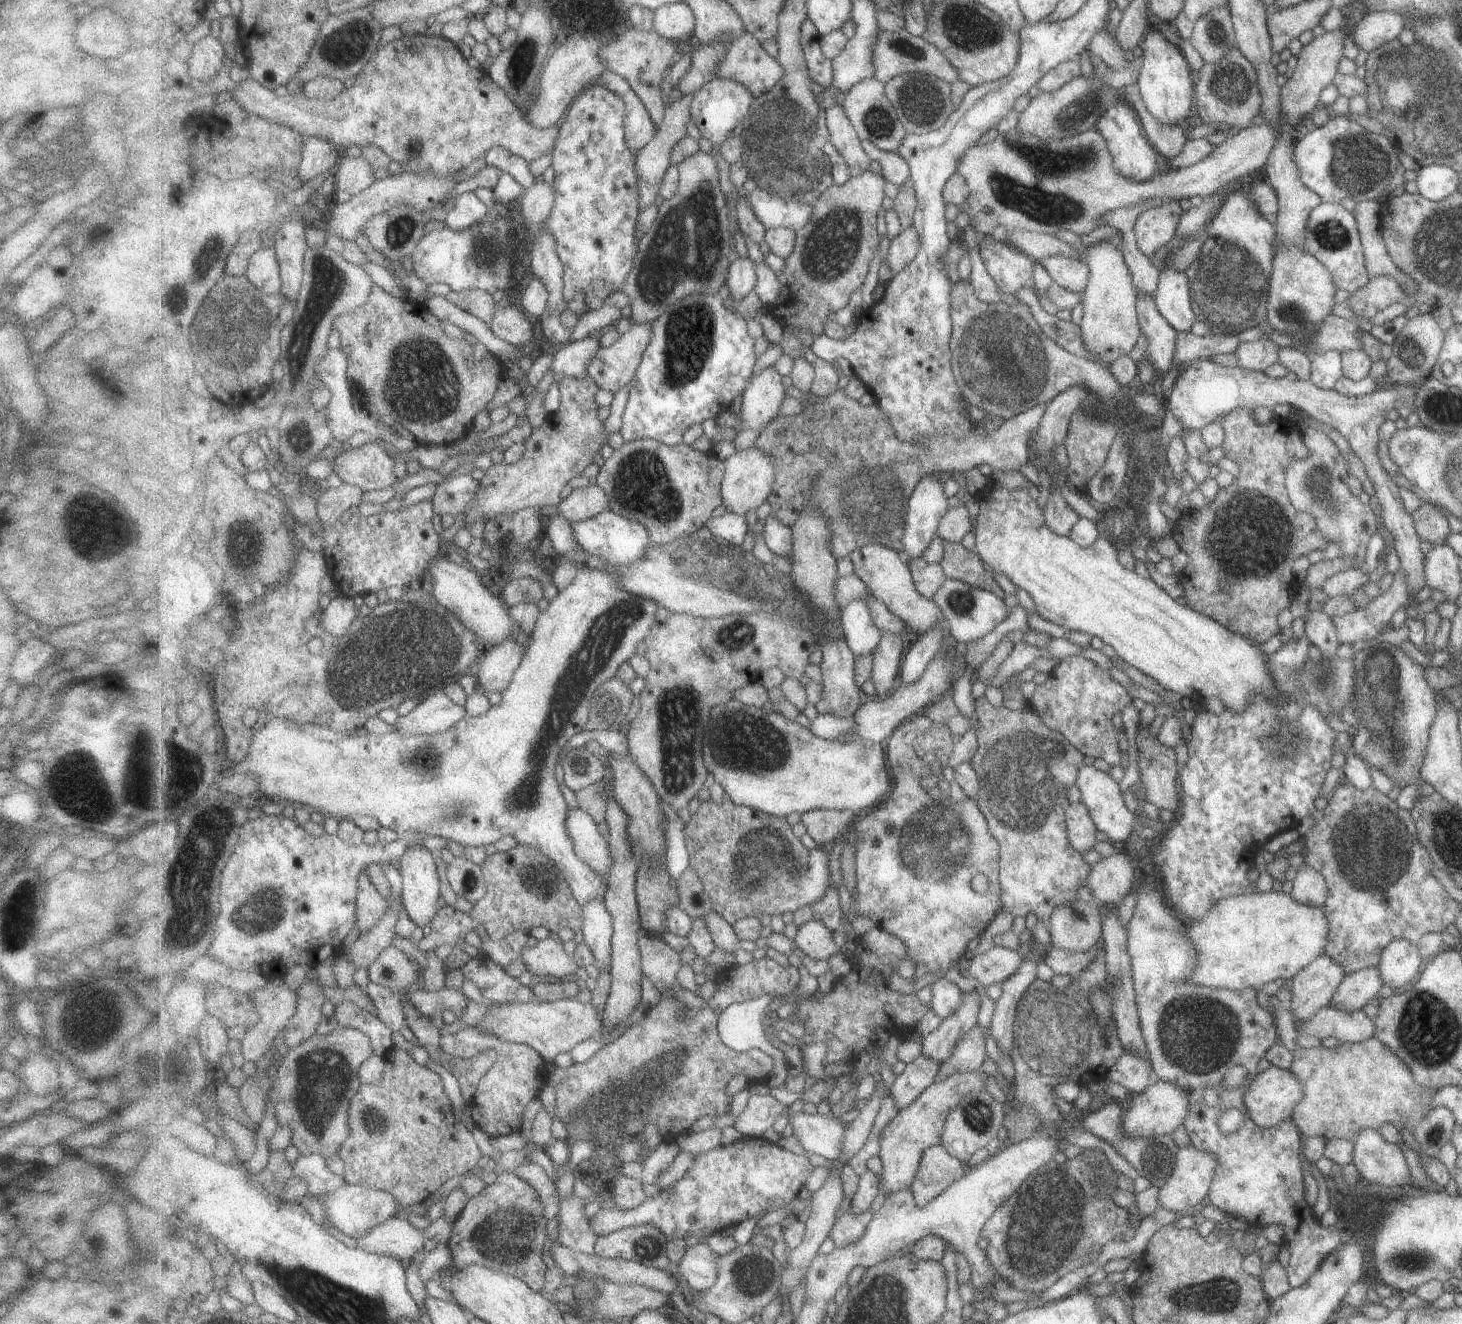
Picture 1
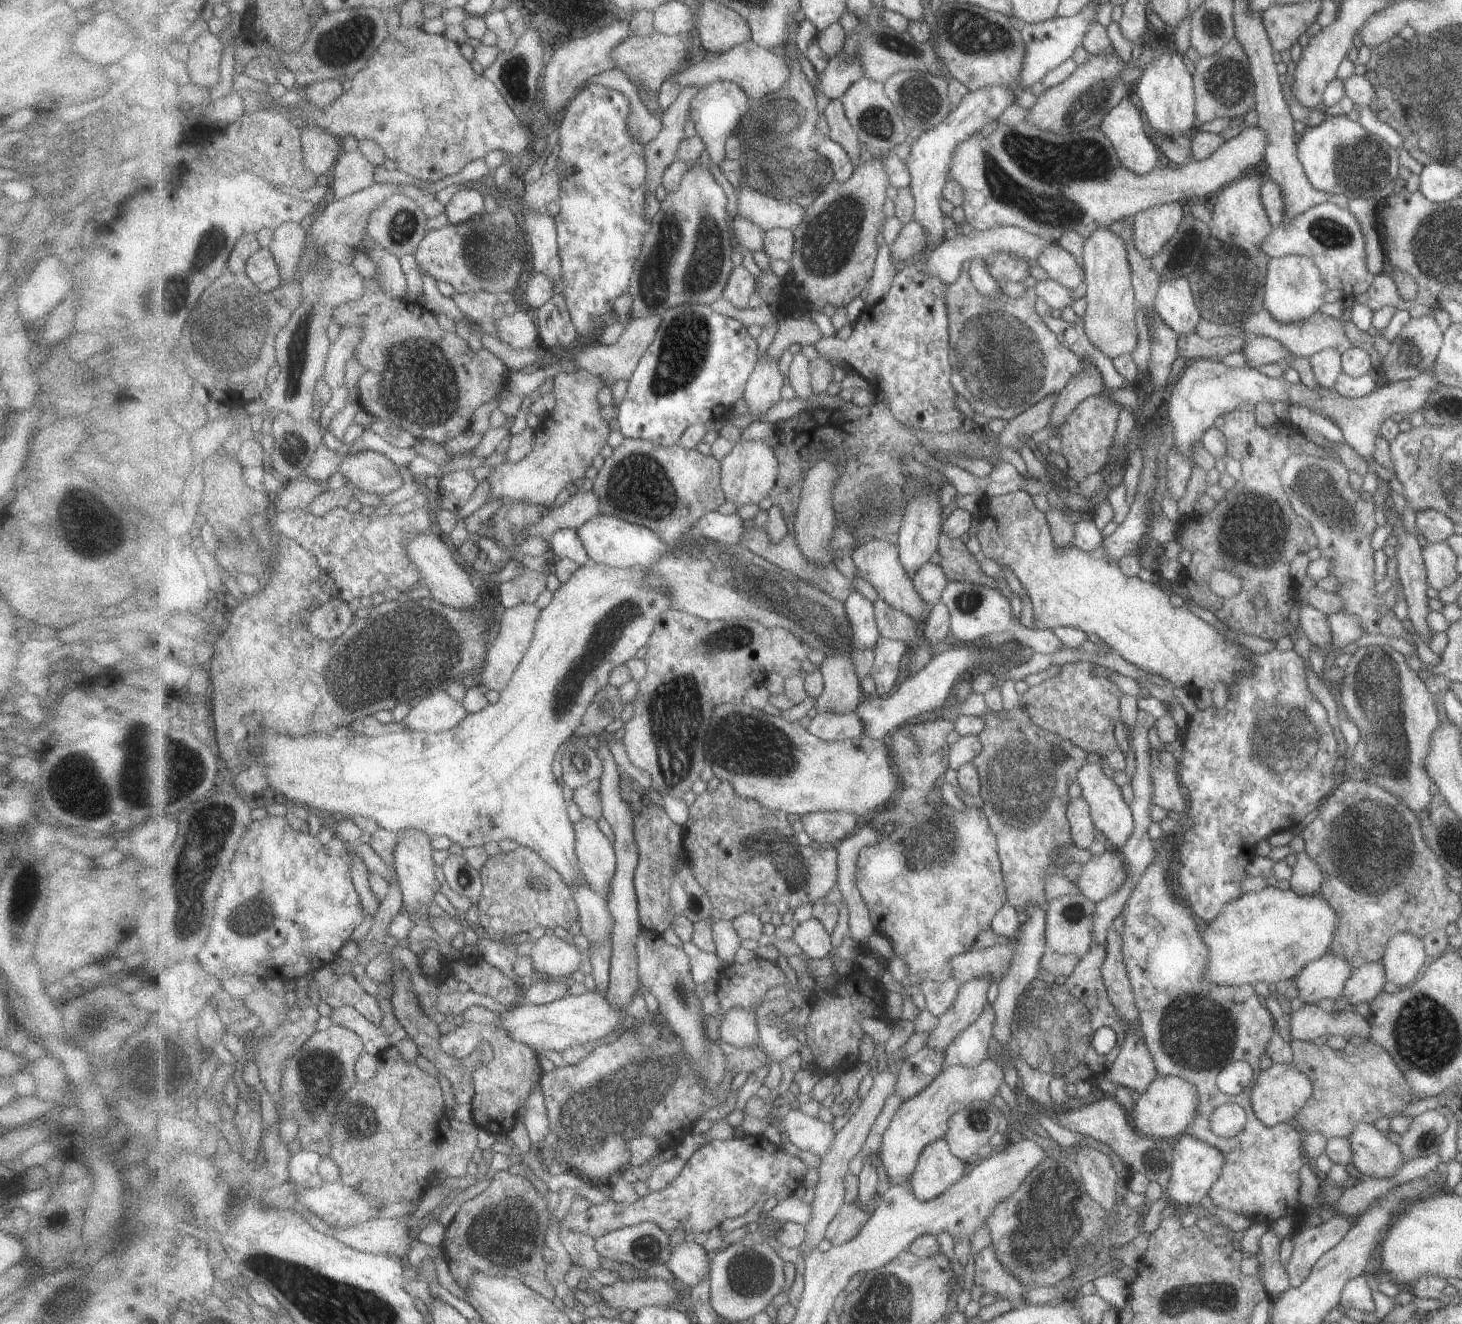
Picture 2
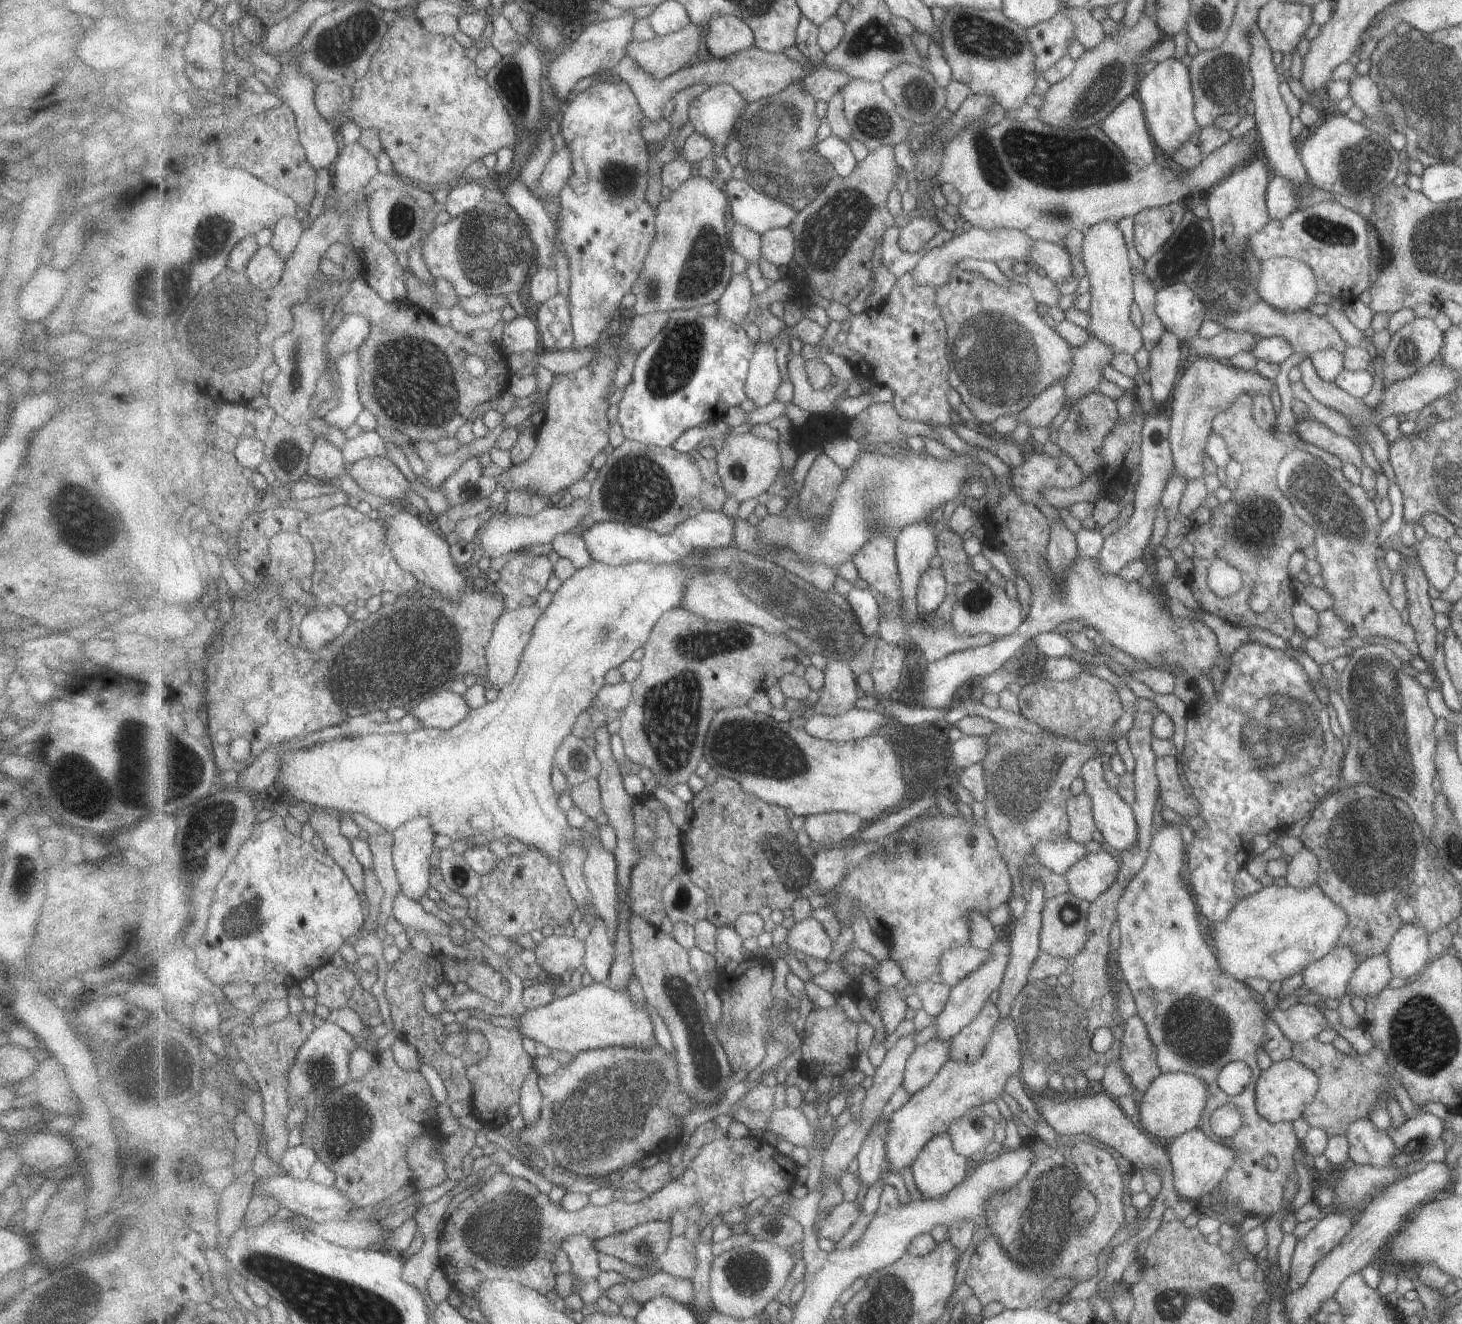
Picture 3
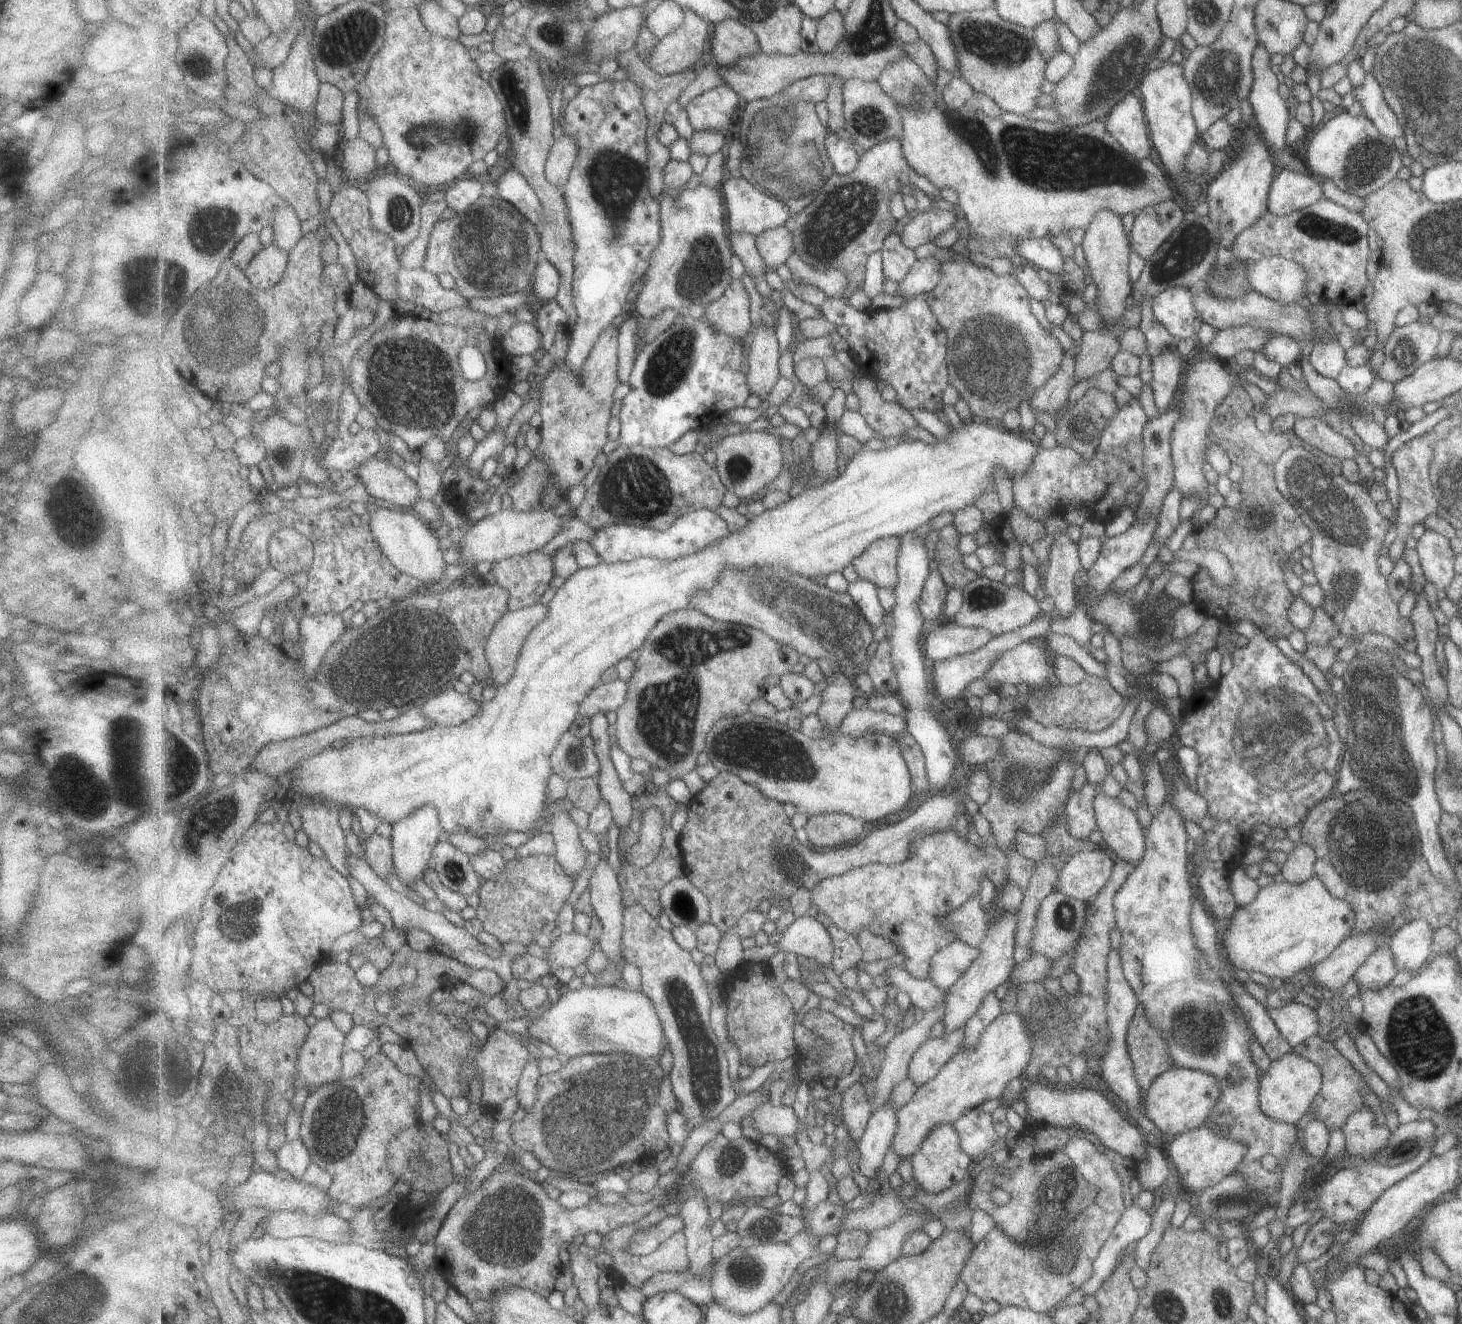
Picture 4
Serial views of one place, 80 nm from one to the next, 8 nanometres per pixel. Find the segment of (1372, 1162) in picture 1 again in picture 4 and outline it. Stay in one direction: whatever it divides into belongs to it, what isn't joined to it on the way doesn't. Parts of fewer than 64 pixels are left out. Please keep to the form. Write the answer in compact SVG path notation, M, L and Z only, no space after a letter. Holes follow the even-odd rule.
M1364 1105L1345 1118L1340 1132L1344 1138L1344 1153L1367 1160L1383 1150L1390 1131L1384 1125L1377 1124L1371 1108Z

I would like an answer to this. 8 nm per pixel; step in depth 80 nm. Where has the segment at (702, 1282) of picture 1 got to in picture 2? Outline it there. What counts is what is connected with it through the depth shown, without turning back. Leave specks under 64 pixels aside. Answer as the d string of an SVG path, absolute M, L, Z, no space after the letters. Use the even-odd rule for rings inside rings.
M684 1239L673 1248L666 1266L678 1281L691 1288L709 1278L711 1260L703 1246Z

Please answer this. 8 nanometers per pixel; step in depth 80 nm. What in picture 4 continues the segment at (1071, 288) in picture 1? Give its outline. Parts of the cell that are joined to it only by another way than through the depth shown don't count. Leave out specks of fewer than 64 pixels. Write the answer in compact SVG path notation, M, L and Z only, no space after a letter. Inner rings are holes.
M1018 239L1017 254L1038 270L1046 269L1050 274L1061 274L1063 260L1051 239Z

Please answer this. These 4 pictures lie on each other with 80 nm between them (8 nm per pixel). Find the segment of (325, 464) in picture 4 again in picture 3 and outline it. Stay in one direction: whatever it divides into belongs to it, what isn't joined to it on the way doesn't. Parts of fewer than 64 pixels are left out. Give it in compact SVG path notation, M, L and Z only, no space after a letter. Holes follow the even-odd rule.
M363 431L353 439L346 439L339 448L345 466L353 466L355 462L368 457L385 457L385 442L377 432Z

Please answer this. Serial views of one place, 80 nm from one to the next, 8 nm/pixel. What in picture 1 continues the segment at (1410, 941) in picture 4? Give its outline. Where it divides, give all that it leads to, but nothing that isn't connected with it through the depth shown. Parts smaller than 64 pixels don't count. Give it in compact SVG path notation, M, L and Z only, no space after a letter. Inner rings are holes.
M1393 939L1379 953L1378 963L1375 967L1380 976L1381 984L1389 986L1394 992L1402 990L1418 976L1422 967L1421 957L1418 955L1416 946L1405 939Z

